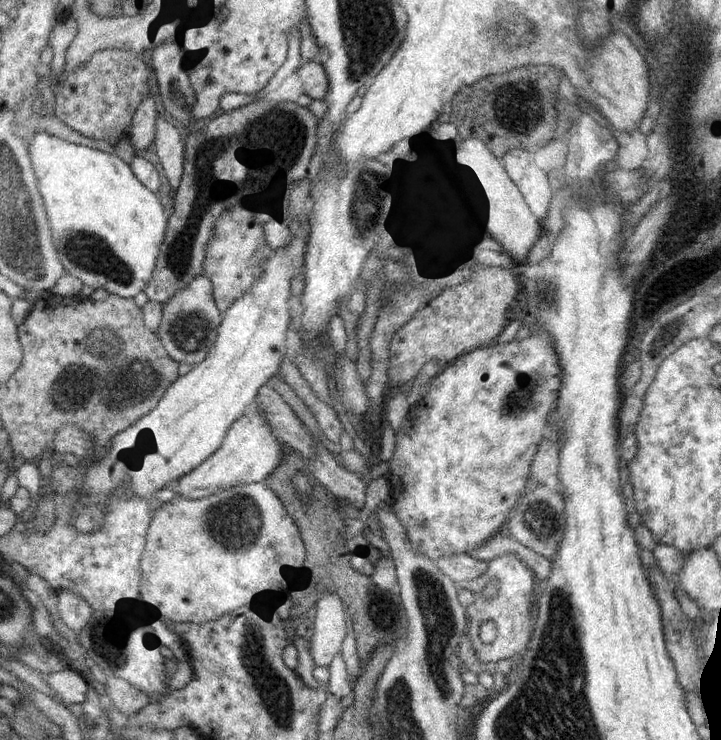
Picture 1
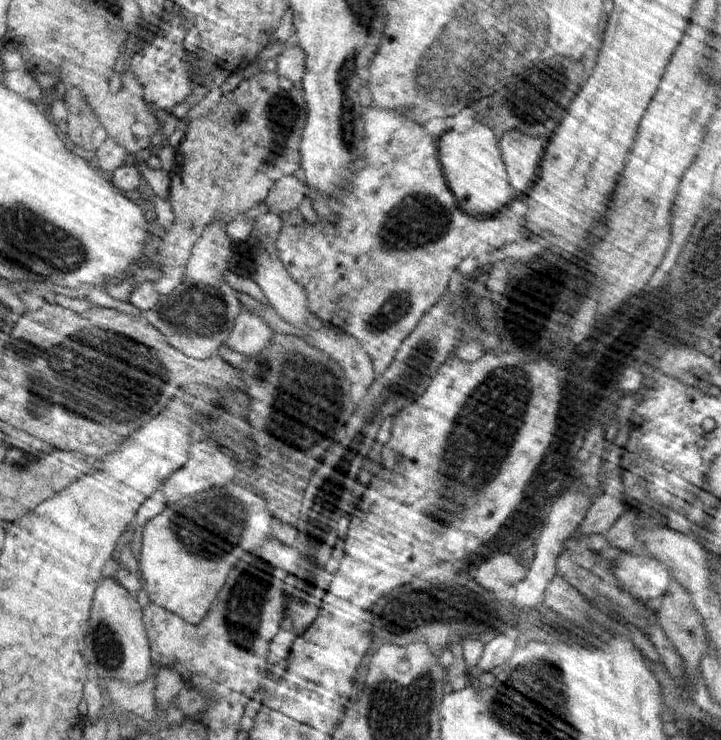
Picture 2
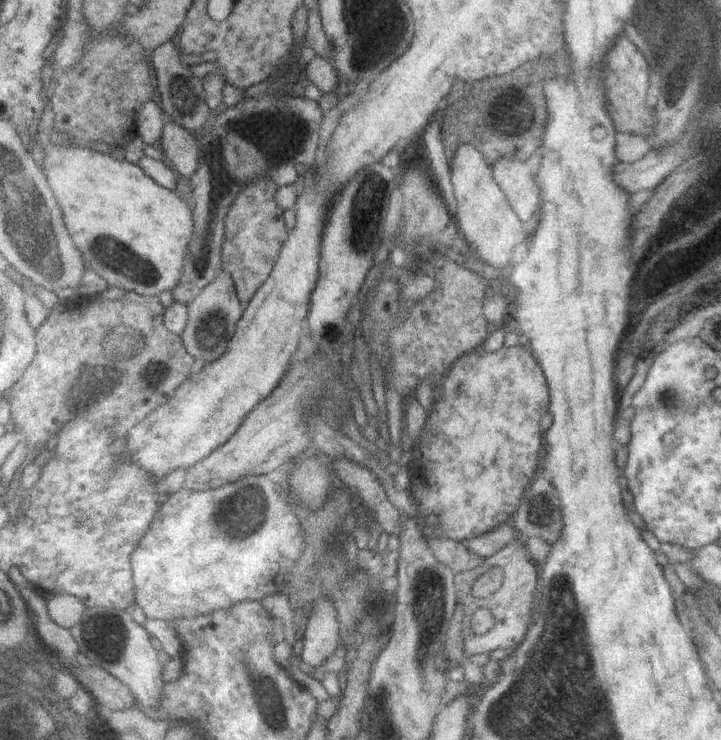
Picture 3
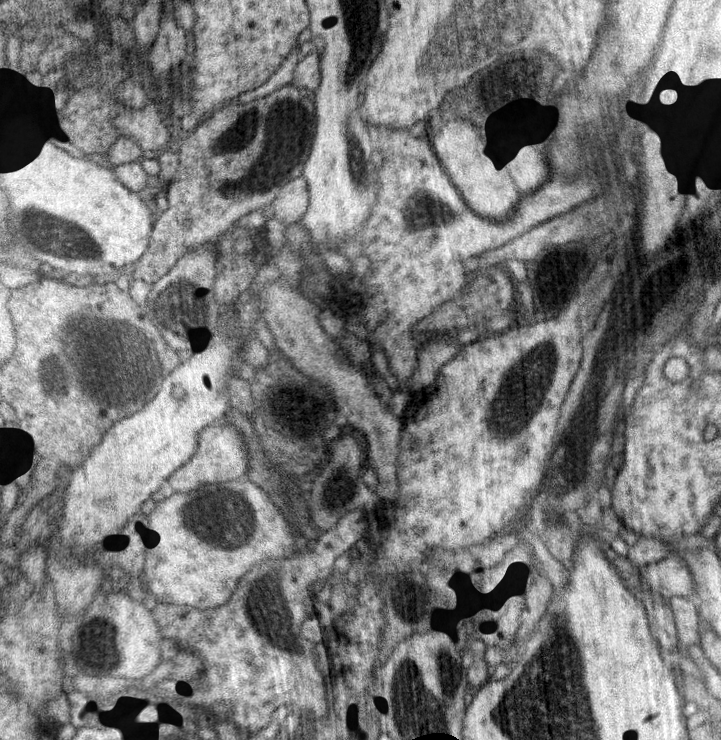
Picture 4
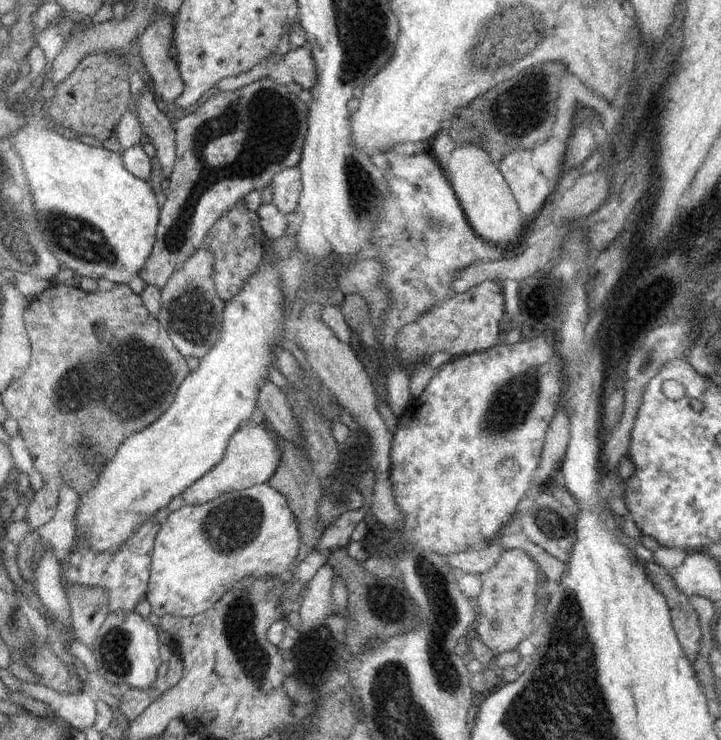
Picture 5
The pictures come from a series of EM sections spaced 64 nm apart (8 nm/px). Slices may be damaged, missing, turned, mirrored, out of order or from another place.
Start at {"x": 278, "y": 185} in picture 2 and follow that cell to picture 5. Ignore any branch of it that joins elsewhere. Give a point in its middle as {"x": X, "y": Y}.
{"x": 286, "y": 187}

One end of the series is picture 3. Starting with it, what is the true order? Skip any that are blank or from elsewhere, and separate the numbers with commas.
3, 1, 5, 4, 2

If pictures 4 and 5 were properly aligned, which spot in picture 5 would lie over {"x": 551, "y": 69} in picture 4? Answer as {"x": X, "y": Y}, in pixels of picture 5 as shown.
{"x": 565, "y": 74}

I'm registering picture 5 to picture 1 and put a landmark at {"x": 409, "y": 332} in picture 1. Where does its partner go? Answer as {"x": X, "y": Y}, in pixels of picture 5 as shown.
{"x": 409, "y": 330}

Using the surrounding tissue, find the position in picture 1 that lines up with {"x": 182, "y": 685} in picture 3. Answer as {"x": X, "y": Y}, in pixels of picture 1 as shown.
{"x": 194, "y": 690}

